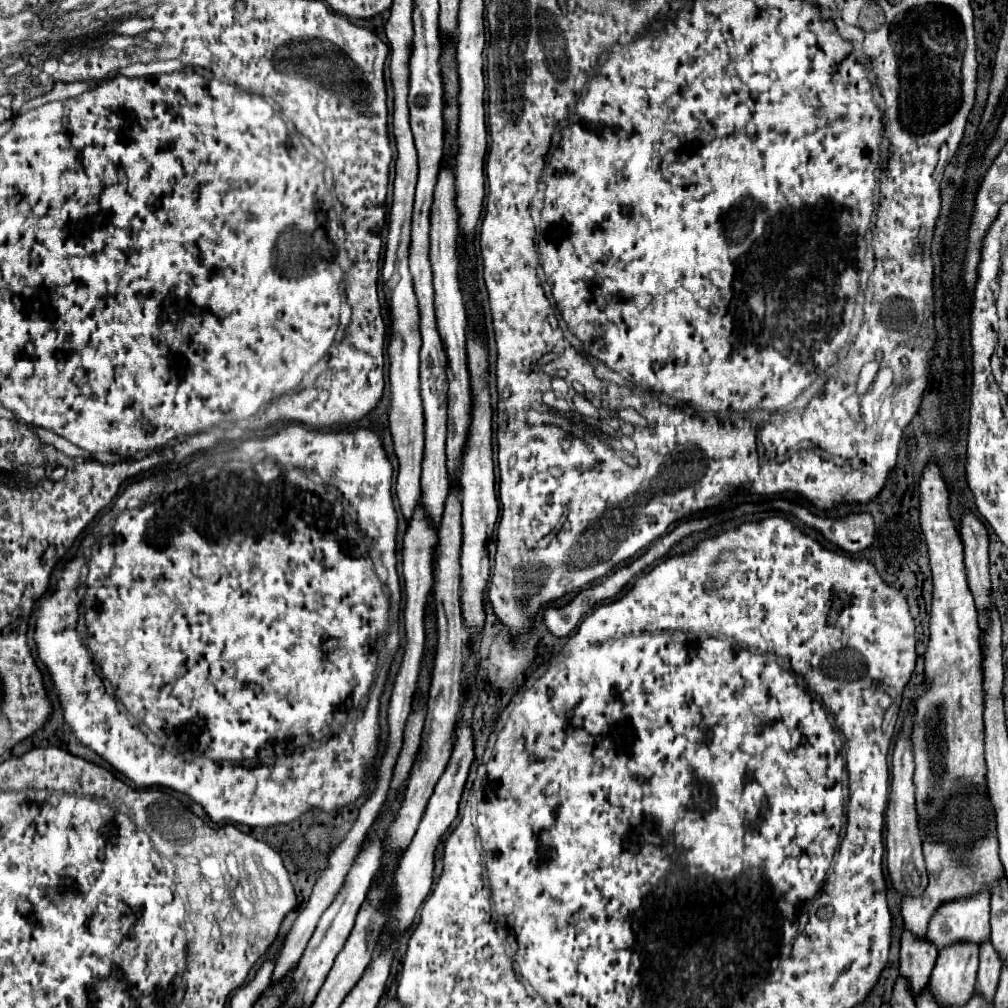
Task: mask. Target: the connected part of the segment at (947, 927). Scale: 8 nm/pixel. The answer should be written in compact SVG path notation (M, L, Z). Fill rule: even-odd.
M976 893L968 901L950 901L936 911L928 927L928 941L942 951L954 943L990 941L990 897Z

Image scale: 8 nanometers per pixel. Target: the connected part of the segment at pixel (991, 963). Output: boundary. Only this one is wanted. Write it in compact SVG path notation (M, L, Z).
M990 943L982 945L980 967L978 967L978 977L976 977L976 993L984 997L986 1001L992 1001L998 987L998 977L1000 977L1000 959L996 957L996 951L992 949Z

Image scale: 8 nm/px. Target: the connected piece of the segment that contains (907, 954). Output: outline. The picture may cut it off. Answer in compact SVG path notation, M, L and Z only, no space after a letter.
M908 933L902 935L902 949L900 949L900 977L908 981L908 987L912 995L920 995L930 979L930 973L936 963L936 949L928 945L926 941L918 943L908 937Z

